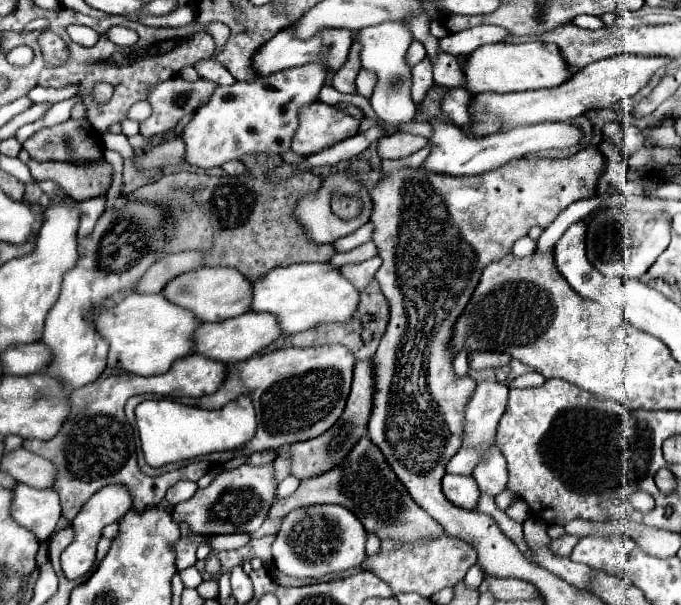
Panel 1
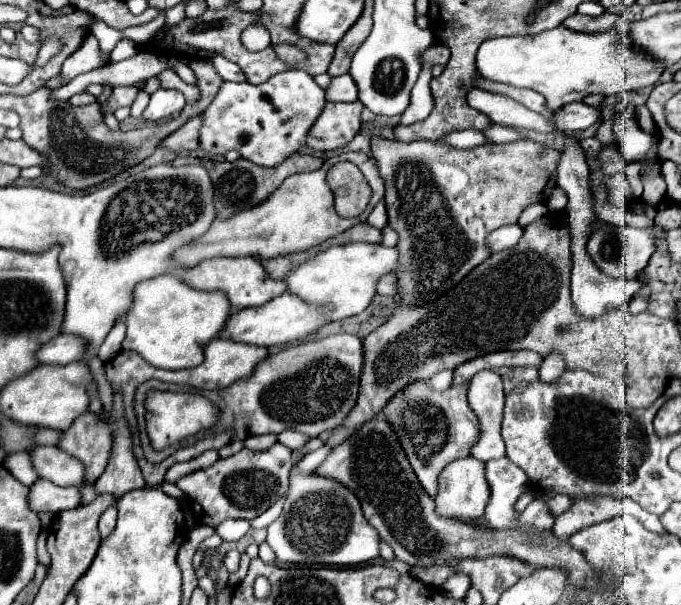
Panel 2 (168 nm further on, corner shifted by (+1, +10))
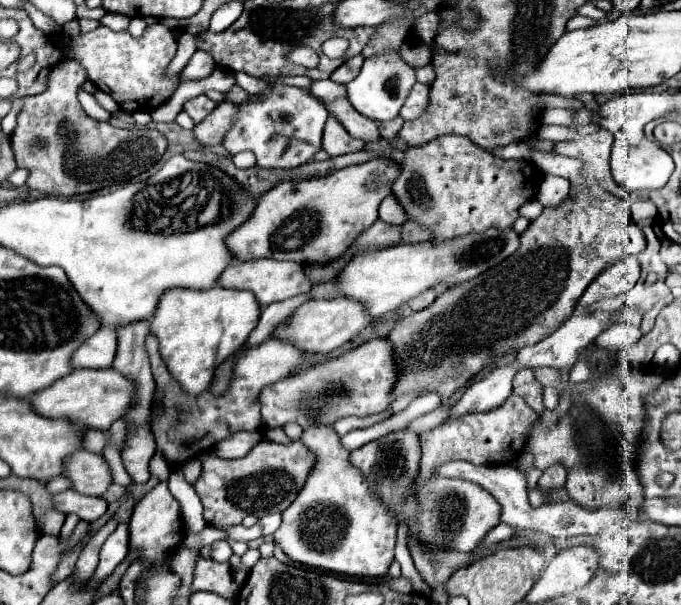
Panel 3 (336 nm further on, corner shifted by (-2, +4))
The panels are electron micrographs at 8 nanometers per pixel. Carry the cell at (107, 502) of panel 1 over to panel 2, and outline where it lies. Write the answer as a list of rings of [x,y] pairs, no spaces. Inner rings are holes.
[[[114,396],[114,446],[110,462],[104,474],[96,480],[96,494],[110,494],[114,500],[122,498],[130,490],[144,488],[144,478],[138,468],[138,462],[132,454],[132,440],[126,428],[126,420],[122,418],[122,396]]]

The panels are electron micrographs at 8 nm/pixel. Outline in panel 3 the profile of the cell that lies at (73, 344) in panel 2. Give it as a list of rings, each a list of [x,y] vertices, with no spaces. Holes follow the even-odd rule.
[[[97,330],[75,354],[75,368],[109,368],[117,354],[117,332],[115,330]]]

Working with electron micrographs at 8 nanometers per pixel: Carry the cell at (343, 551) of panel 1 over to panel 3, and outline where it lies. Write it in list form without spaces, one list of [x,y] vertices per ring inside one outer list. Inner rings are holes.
[[[311,426],[303,432],[301,440],[317,454],[317,464],[309,474],[303,490],[295,498],[295,502],[283,512],[283,522],[277,528],[275,542],[281,544],[283,552],[299,564],[323,568],[331,572],[339,572],[345,576],[361,576],[361,578],[377,578],[385,576],[393,562],[395,548],[395,512],[373,492],[369,492],[369,482],[349,462],[349,450],[341,446],[341,438],[329,426]]]

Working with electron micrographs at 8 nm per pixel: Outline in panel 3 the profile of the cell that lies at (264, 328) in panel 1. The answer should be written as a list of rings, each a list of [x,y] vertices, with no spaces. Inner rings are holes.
[[[337,296],[333,300],[311,300],[299,306],[293,316],[289,318],[289,324],[281,324],[281,328],[275,330],[275,338],[289,340],[295,346],[299,346],[305,352],[321,352],[327,354],[347,342],[351,342],[355,336],[363,332],[367,324],[371,324],[375,318],[365,310],[361,302],[353,302],[351,298]]]

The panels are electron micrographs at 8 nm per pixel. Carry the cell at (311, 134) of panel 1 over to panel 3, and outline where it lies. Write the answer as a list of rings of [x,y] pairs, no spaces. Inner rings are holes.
[[[329,116],[327,124],[325,124],[325,132],[323,132],[323,150],[329,156],[357,152],[357,150],[363,150],[365,144],[367,144],[365,140],[357,140],[357,138],[349,136],[349,132],[335,118]]]

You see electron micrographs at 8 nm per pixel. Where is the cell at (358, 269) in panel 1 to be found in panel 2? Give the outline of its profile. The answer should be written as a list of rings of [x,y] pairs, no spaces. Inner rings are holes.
[[[386,274],[382,280],[378,280],[378,288],[376,288],[376,292],[378,294],[384,294],[384,296],[390,296],[390,298],[394,298],[396,300],[396,276],[392,276],[392,274]]]

